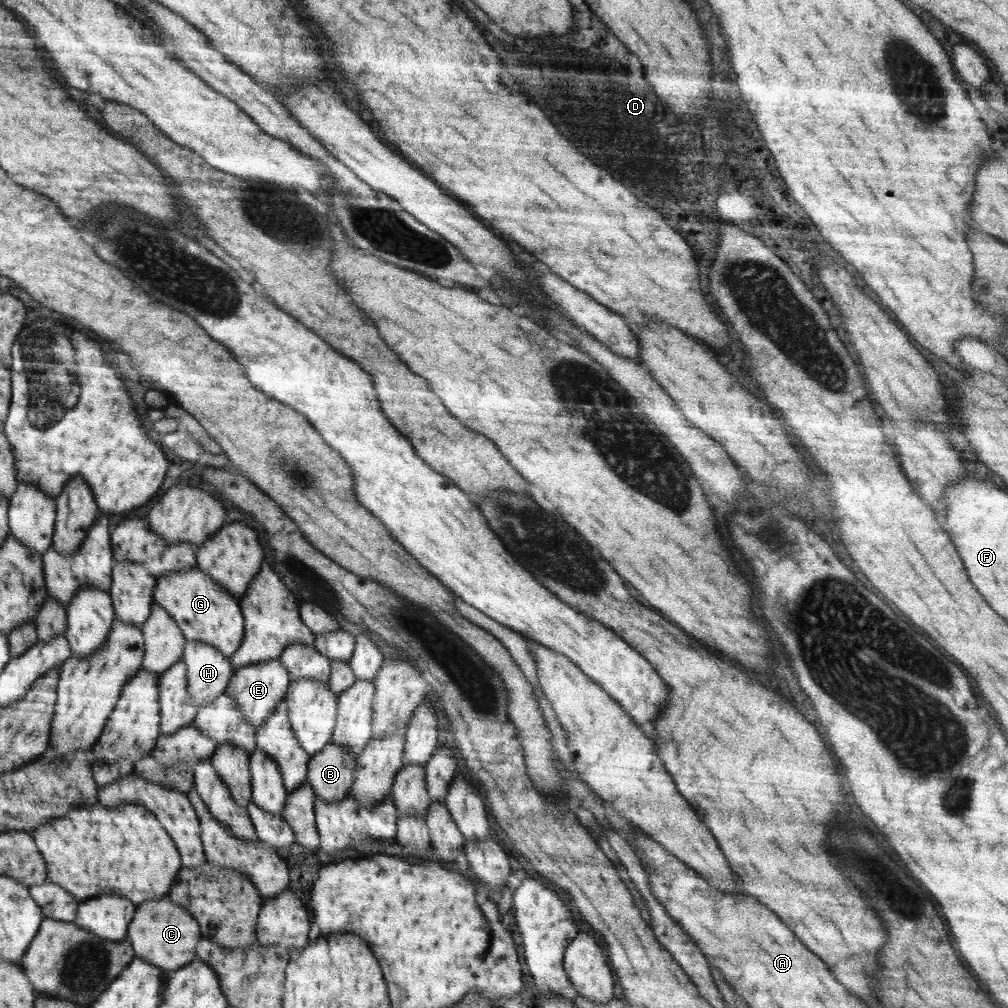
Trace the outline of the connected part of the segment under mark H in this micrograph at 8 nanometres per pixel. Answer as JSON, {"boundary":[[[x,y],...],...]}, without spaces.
{"boundary":[[[187,641],[182,658],[187,668],[187,689],[197,710],[226,692],[234,674],[231,657],[211,644]]]}

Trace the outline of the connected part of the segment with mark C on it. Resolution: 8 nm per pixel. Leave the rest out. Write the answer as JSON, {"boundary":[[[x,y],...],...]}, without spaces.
{"boundary":[[[166,896],[160,900],[150,899],[148,904],[140,904],[140,908],[136,908],[126,938],[134,946],[136,957],[147,960],[166,973],[172,973],[198,956],[202,930],[199,928],[199,921],[191,913]]]}

